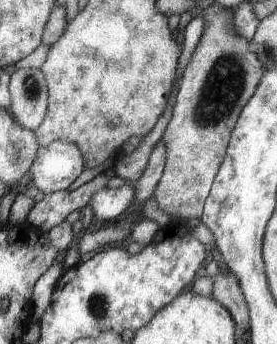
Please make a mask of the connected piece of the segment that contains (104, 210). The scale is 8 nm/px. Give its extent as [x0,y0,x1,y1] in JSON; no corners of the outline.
[88,185,135,220]

